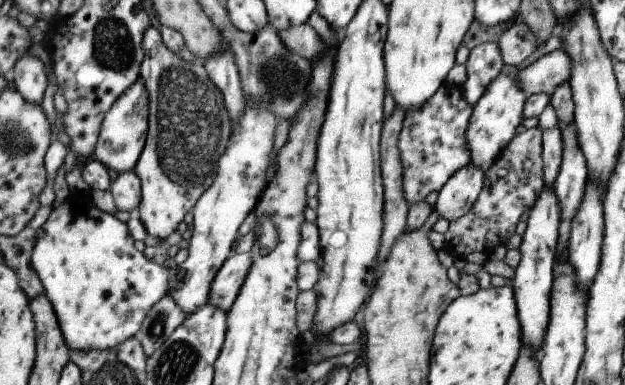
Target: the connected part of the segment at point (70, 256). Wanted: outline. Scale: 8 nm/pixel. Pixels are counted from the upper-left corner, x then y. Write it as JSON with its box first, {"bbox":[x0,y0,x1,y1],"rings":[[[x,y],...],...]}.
{"bbox":[30,197,172,351],"rings":[[[79,197],[78,199],[64,199],[56,208],[51,207],[47,220],[38,228],[34,236],[34,245],[30,256],[31,268],[36,272],[38,279],[41,281],[42,290],[47,300],[51,303],[57,324],[59,325],[62,337],[71,351],[90,351],[111,349],[112,346],[119,345],[126,338],[135,336],[139,330],[144,316],[148,313],[150,306],[156,303],[169,288],[169,278],[172,270],[169,267],[163,267],[154,262],[149,262],[143,256],[143,253],[133,247],[133,238],[127,231],[126,224],[121,222],[115,215],[99,210],[92,202],[91,197]]]}

